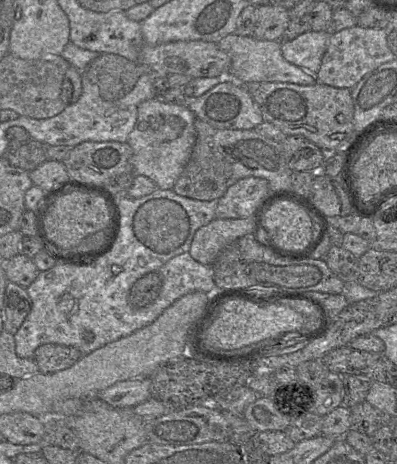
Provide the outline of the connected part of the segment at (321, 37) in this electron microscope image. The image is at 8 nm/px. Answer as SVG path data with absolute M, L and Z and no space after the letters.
M309 30L292 40L280 40L282 55L288 62L315 75L321 66L331 34Z

